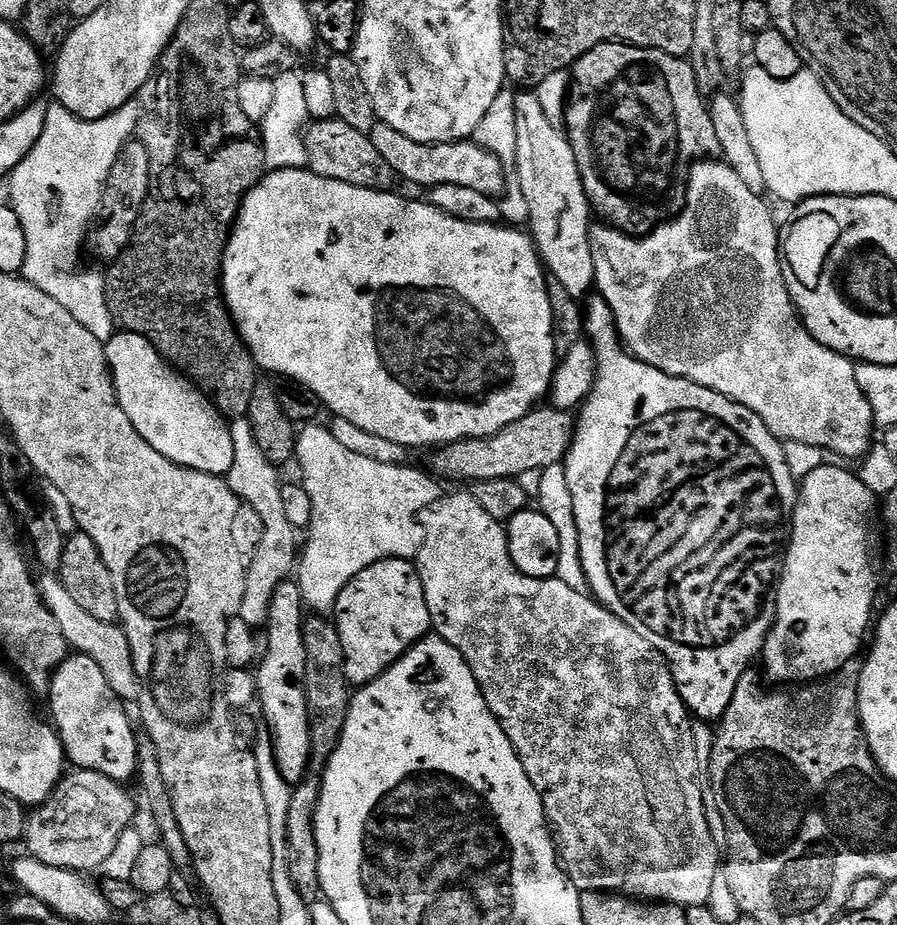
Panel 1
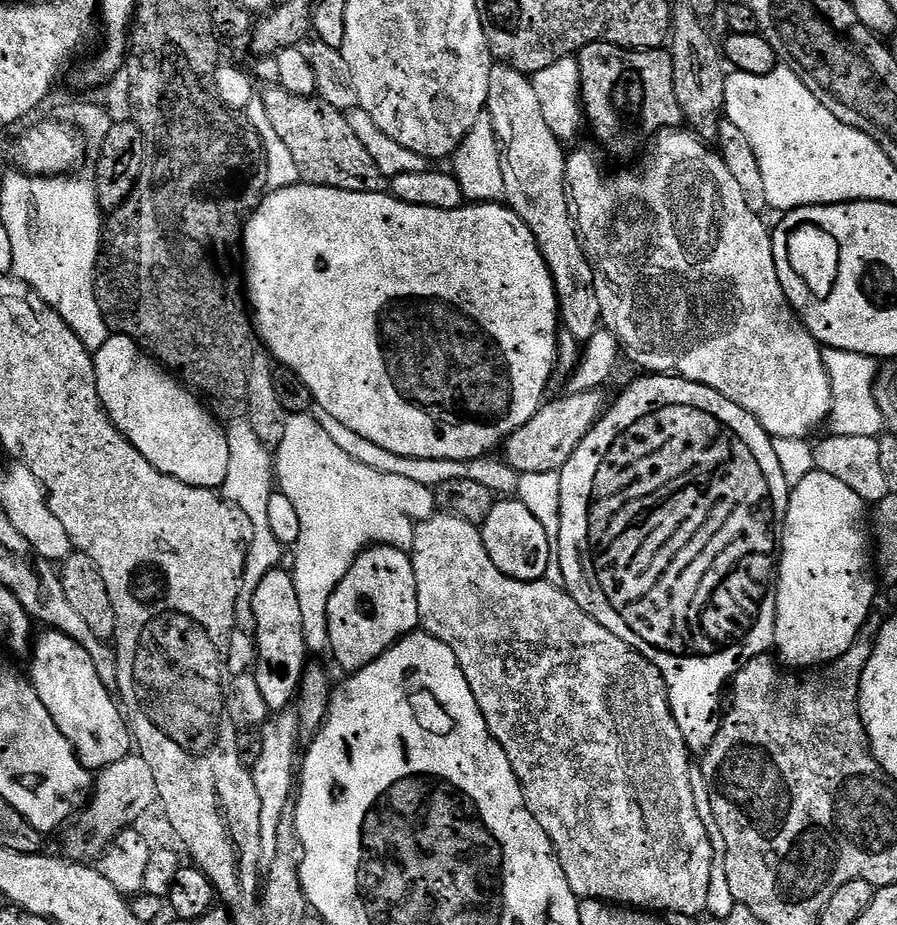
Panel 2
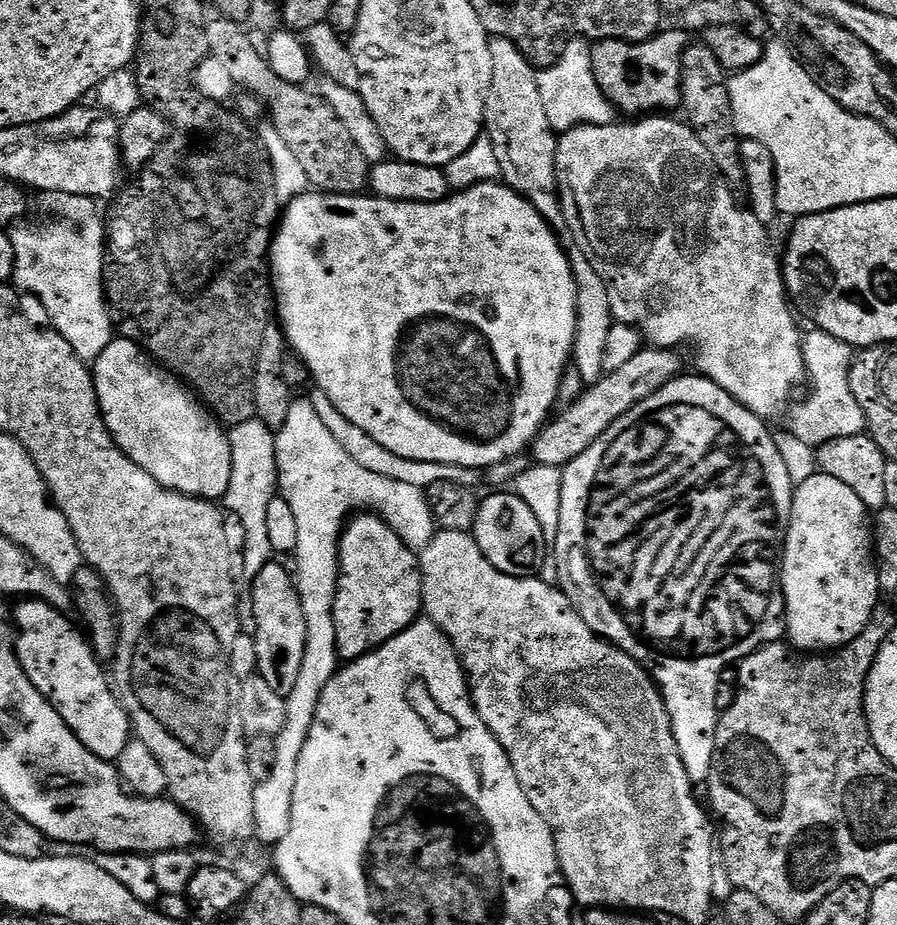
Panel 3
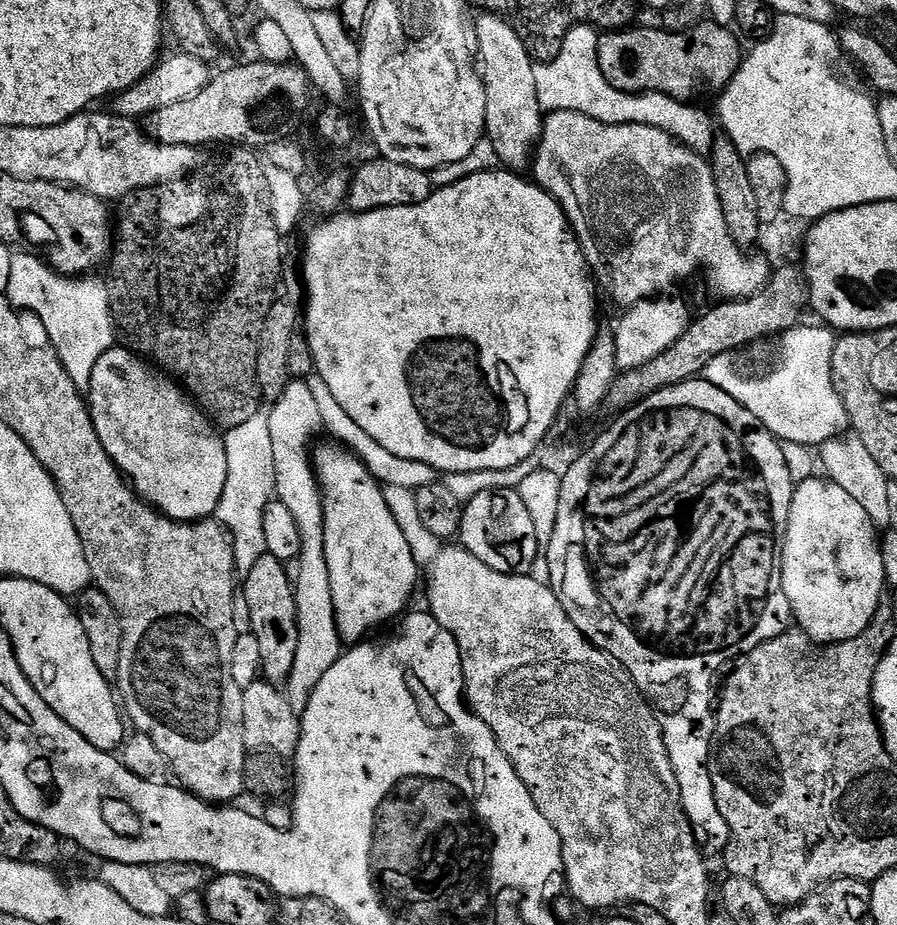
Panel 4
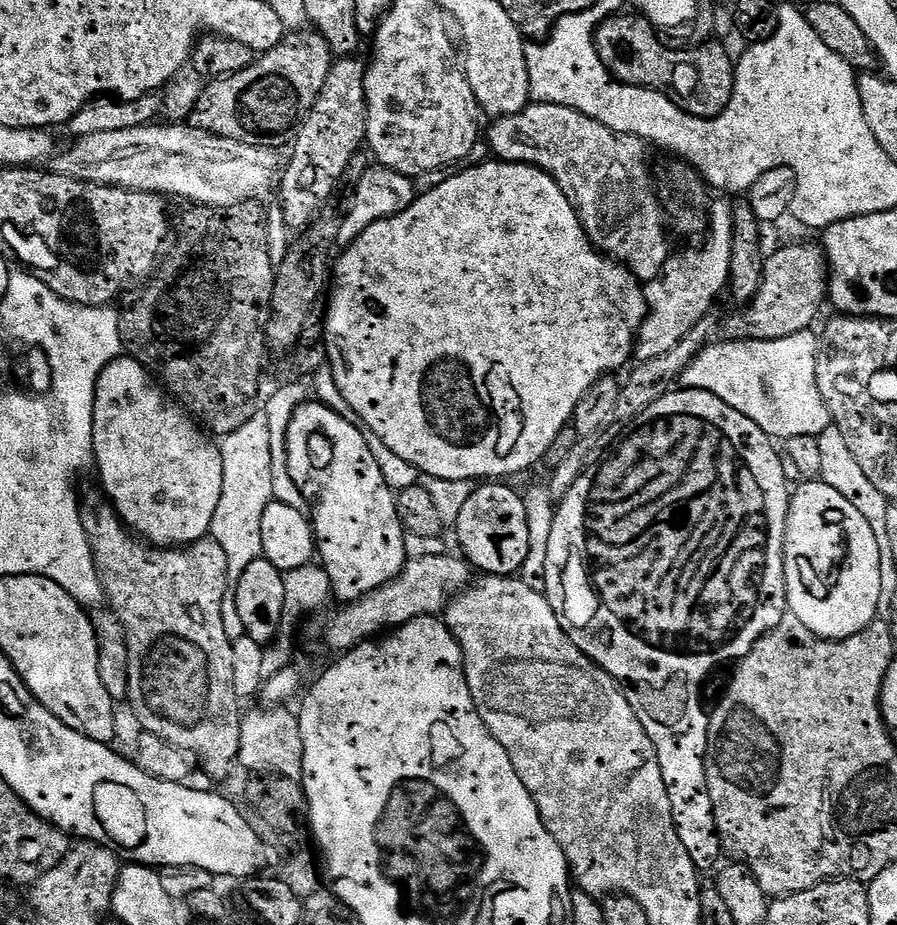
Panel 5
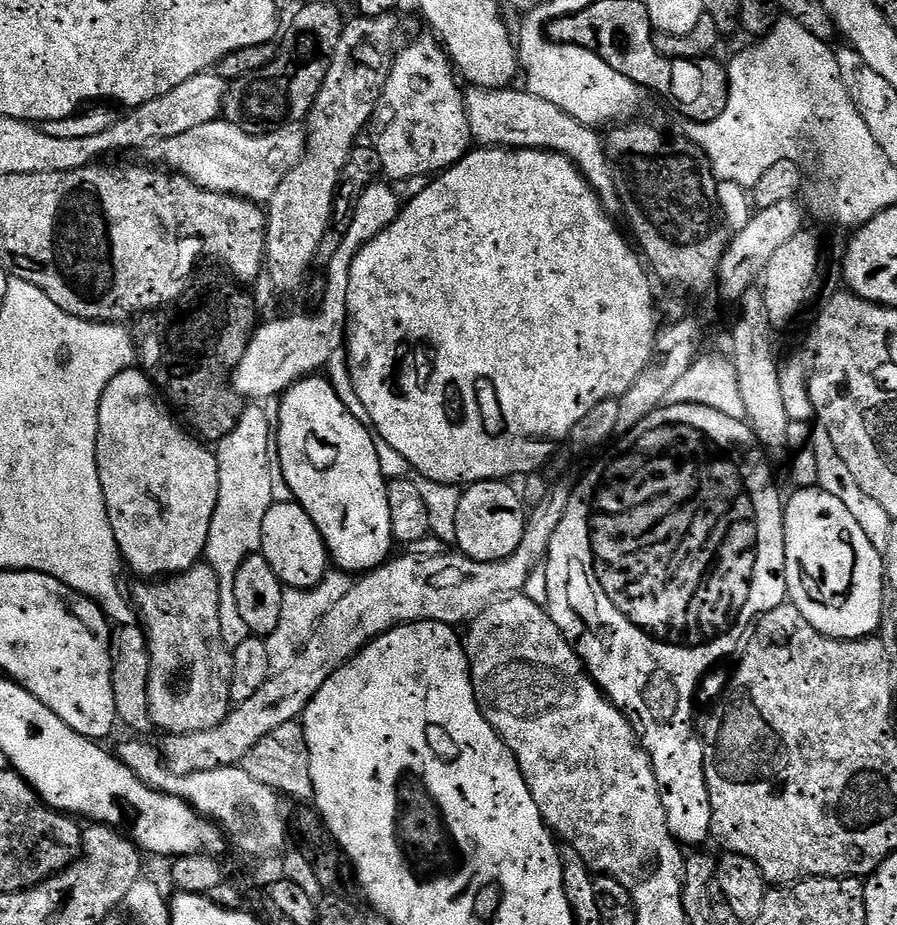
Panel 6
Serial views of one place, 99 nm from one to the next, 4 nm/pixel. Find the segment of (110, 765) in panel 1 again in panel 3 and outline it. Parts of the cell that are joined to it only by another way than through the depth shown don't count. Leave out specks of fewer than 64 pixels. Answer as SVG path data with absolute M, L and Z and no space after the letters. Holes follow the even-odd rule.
M24 598L19 601L20 604L16 608L16 628L14 624L14 647L16 650L16 656L20 660L20 669L26 673L30 678L30 682L38 689L38 691L47 696L51 700L52 704L58 710L58 714L66 722L66 726L76 737L78 742L82 742L82 746L86 746L86 750L90 750L90 754L94 754L98 758L109 762L119 761L122 750L126 750L130 737L133 735L132 721L128 718L128 711L124 709L124 705L120 703L117 693L114 691L113 685L104 677L101 661L97 660L96 656L92 653L92 645L88 642L88 637L75 623L74 625L68 621L69 617L63 612L59 612L54 606L50 606L45 600L33 600L31 598Z

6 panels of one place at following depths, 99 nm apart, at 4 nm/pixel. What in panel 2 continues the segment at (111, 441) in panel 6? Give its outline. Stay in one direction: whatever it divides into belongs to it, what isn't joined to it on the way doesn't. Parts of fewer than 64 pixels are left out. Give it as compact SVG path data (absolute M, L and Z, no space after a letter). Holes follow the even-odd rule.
M109 335L108 341L95 352L94 359L100 401L103 402L116 428L142 456L164 474L170 474L182 482L199 488L223 489L226 470L230 470L228 433L222 427L221 421L206 407L205 401L191 387L185 386L167 368L157 363L129 336Z

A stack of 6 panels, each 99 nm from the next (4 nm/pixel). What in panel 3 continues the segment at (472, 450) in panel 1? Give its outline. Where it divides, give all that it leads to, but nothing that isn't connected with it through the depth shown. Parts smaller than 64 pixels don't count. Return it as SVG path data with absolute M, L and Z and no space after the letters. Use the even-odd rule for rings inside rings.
M641 347L630 362L626 362L620 369L605 372L596 384L589 384L577 401L569 408L557 411L541 428L535 440L530 445L530 456L533 461L542 466L554 466L563 470L578 454L590 450L622 414L634 410L638 402L646 402L650 394L662 390L677 376L685 371L681 353L675 348Z

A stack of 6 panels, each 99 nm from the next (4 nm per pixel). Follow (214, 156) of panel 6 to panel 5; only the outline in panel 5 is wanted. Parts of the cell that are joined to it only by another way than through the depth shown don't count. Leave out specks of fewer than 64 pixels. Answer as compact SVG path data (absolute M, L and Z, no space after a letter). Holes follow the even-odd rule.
M153 122L150 124L143 124L134 130L113 130L106 134L90 134L89 136L81 136L71 141L72 145L68 149L61 151L59 154L52 157L50 161L51 171L57 172L59 176L69 176L70 178L78 178L86 182L94 182L95 184L109 184L115 188L129 188L135 192L155 192L165 198L171 196L181 196L184 200L192 200L193 205L203 206L205 208L229 208L234 204L244 204L247 200L256 200L259 197L259 192L267 186L268 183L275 181L278 176L278 164L276 168L276 155L278 155L275 148L259 148L258 146L246 146L242 142L234 142L230 138L222 138L210 134L206 130L191 126L186 122L168 122L172 124L160 125L160 122Z

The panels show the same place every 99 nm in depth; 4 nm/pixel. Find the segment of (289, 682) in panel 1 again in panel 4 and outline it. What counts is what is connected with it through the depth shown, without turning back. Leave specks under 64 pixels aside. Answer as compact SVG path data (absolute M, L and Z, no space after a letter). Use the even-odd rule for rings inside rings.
M266 555L254 562L254 570L247 572L242 580L242 600L244 596L250 635L258 638L262 654L262 679L281 690L288 687L290 670L294 670L294 654L298 650L294 580L284 568L287 568L285 561Z

